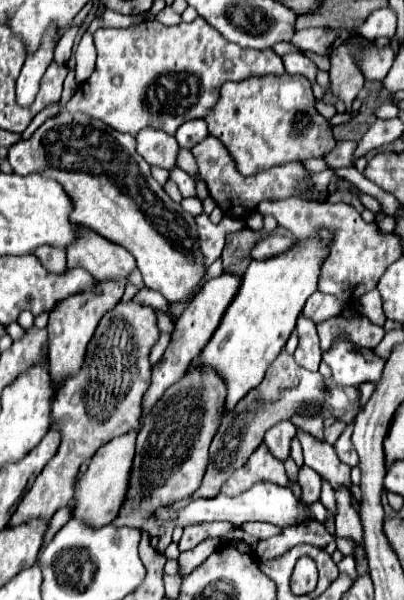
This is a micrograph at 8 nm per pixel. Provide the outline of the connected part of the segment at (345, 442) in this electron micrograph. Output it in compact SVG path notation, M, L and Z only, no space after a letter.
M347 425L347 429L341 433L339 441L335 443L335 451L337 451L337 457L341 463L349 465L349 467L355 467L359 463L359 457L357 457L357 451L351 443L351 433L353 433L353 427Z

